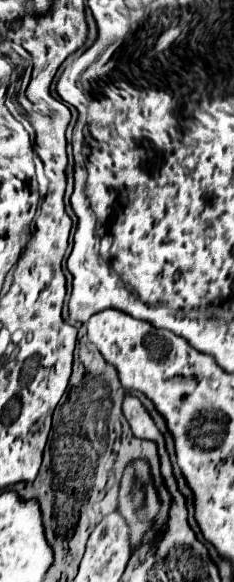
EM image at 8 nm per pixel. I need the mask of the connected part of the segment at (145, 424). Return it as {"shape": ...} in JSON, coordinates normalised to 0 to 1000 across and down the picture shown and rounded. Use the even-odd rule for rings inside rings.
{"shape":[[[543,677],[534,691],[526,691],[526,711],[551,722],[551,732],[560,732],[560,739],[568,739],[568,746],[585,753],[662,756],[671,766],[679,766],[679,777],[705,777],[705,784],[722,784],[722,777],[705,770],[705,749],[697,749],[697,742],[662,732],[662,722],[628,708],[628,701],[594,691],[594,684]]]}

